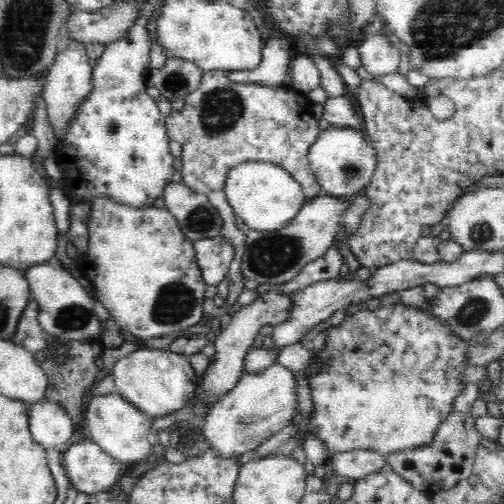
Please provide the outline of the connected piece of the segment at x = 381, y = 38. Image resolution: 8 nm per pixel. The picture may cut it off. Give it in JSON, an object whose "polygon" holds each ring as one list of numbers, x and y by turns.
{"polygon":[[376,35,358,46,361,72,373,78,382,78,398,72,401,50,390,45,386,35]]}

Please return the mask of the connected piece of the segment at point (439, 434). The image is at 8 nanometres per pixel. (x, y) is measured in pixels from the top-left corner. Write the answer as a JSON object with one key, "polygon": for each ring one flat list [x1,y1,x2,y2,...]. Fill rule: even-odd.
{"polygon":[[453,411,443,420,430,444,411,448,387,456,387,462,396,474,414,488,429,495,455,487,469,478,473,470,478,444,483,440,475,427,475,419,469,413]]}

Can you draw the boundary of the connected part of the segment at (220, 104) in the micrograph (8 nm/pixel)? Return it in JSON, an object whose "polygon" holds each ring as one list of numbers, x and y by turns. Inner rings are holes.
{"polygon":[[203,71,199,87,185,96,181,112,173,111,165,118,165,128,172,141,182,144,183,183,190,189,205,194,221,214,221,235,231,242,235,256,229,268,230,285,222,313,229,313,245,286,242,260,246,254,247,234,236,227,234,210,225,195,225,181,234,166,247,161,277,164,301,185,308,198,322,194,322,187,309,165,310,148,320,138,319,122,314,119,312,103,291,86,264,87,258,83,231,81,225,71]]}

